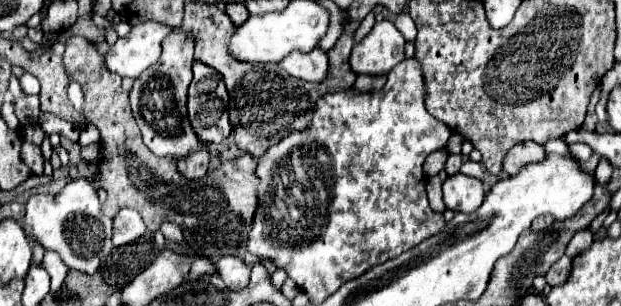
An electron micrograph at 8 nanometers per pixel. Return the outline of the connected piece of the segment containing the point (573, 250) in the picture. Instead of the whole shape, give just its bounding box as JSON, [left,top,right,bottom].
[567,228,591,258]

